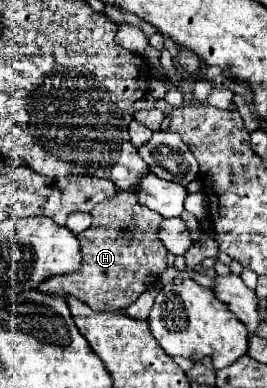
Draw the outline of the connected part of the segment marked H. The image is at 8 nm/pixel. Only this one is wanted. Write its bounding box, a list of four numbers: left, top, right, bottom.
[38,190,168,310]

